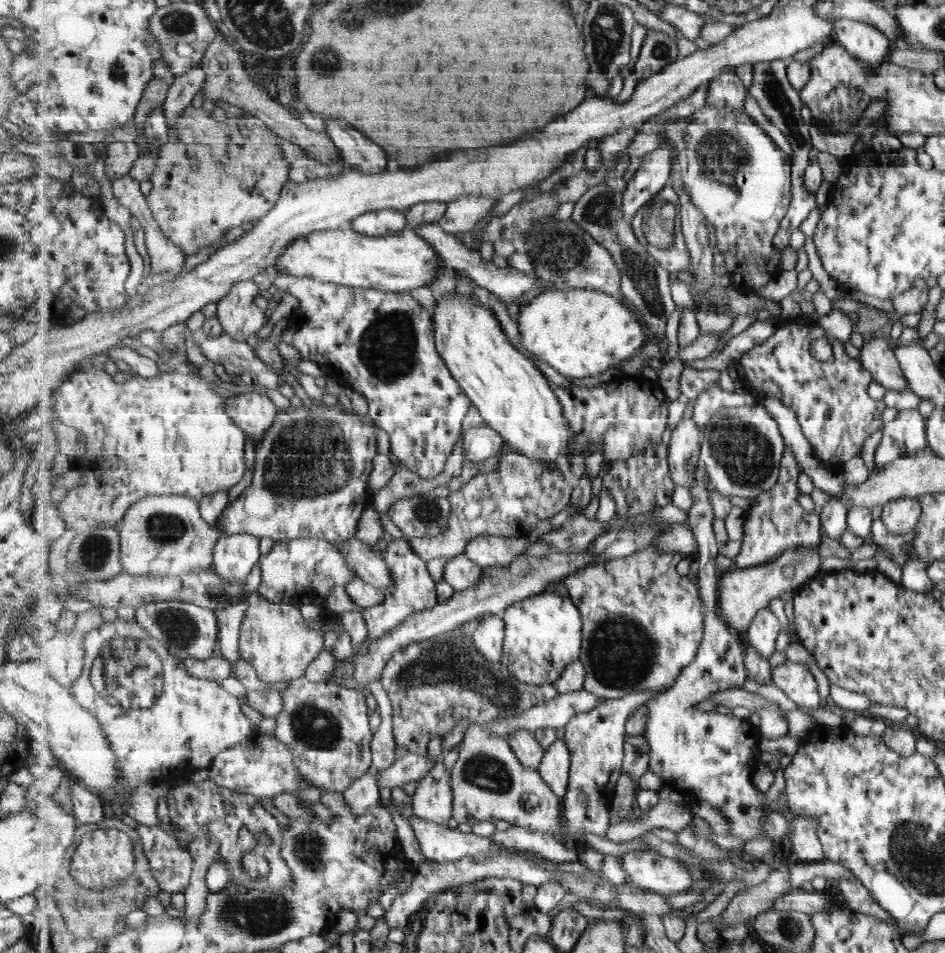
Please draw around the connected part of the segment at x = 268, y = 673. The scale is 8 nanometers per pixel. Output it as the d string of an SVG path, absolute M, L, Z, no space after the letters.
M253 592L243 619L240 656L248 660L263 682L285 682L305 676L307 669L324 650L323 634L307 625L301 610L292 604L277 604Z

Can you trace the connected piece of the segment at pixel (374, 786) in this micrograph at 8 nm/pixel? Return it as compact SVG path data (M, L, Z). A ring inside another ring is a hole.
M371 769L343 793L355 814L365 815L372 807L381 805L381 787L377 776L379 770Z

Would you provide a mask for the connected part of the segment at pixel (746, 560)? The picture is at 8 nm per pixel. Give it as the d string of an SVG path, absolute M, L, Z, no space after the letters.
M787 446L782 458L777 484L771 490L760 492L758 498L755 498L756 505L745 511L742 546L735 557L737 568L746 569L764 565L777 559L789 549L822 546L823 534L821 534L820 513L808 513L797 502L797 496L800 494L798 480L802 475L801 466L793 449Z

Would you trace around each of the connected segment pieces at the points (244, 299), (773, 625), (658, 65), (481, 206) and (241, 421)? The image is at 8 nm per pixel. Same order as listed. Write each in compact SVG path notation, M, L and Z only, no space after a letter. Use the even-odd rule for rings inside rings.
M240 281L228 297L218 303L216 315L223 325L224 332L233 335L233 340L247 342L265 328L268 318L264 313L260 313L253 302L258 294L261 292L252 282Z
M770 607L762 608L744 632L744 641L752 644L754 649L767 659L775 652L781 627L781 621Z
M648 29L637 60L631 65L633 70L623 75L621 91L612 98L613 103L629 100L640 80L661 73L679 59L678 41L662 30Z
M465 195L447 203L447 210L439 225L449 234L471 231L485 216L491 214L495 204L497 199L481 195Z
M257 391L227 398L227 415L257 444L271 430L279 413L273 400L264 392Z

